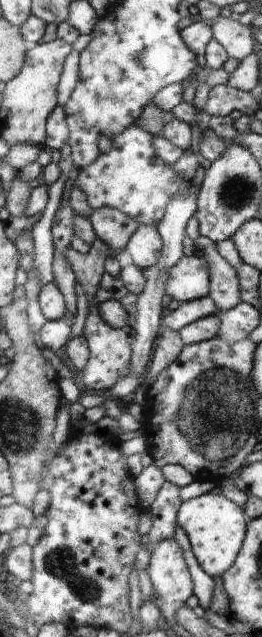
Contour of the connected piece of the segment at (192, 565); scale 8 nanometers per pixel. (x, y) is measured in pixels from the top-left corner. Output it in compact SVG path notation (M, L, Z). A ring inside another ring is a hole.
M179 525L175 526L174 539L178 541L182 547L189 574L191 574L191 578L193 578L193 588L195 588L195 596L199 599L199 606L205 611L209 610L211 598L213 598L213 590L215 590L213 577L209 576L202 569L202 566L199 566L199 563L193 554L187 533Z

